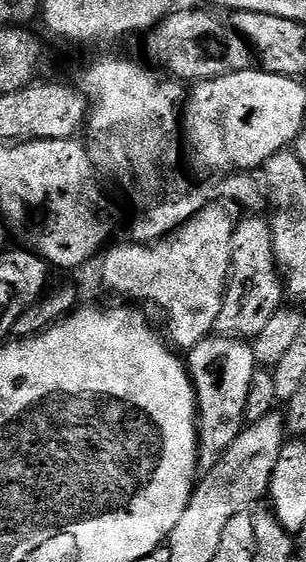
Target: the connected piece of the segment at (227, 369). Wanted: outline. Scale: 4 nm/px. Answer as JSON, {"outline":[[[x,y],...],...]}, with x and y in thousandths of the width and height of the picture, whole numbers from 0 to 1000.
{"outline":[[[693,596],[621,623],[618,649],[644,687],[657,737],[657,827],[680,838],[748,802],[752,792],[801,762],[810,747],[804,717],[840,665],[833,625],[804,605]]]}

